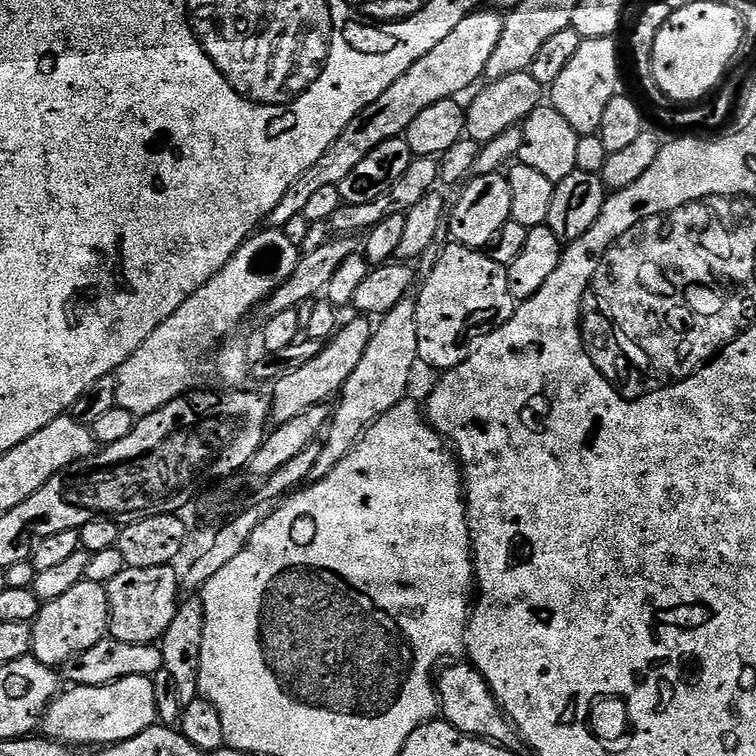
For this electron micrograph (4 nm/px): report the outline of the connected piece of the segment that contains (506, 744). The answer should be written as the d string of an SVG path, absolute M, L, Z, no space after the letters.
M452 662L449 668L441 667L438 675L435 677L436 695L438 697L438 708L442 713L443 719L447 720L458 730L462 730L462 734L470 734L478 736L485 740L491 740L492 743L500 745L501 748L515 749L518 744L518 733L512 721L504 715L504 711L500 709L500 703L494 698L494 694L490 690L490 686L482 678L482 674L478 669L472 667L471 663L456 664L460 662Z

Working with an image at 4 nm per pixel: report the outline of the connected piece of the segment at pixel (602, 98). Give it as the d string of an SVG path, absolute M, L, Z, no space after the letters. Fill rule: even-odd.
M612 38L597 40L581 39L578 54L566 65L566 70L558 74L558 78L550 86L550 104L574 126L581 136L591 136L599 129L602 114L610 98L618 95L616 88L620 84L620 56L616 53L617 41Z

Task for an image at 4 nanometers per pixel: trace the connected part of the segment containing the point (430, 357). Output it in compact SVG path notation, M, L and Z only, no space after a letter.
M455 242L436 260L415 293L418 322L418 360L421 365L456 368L477 342L510 322L518 302L510 294L508 269L494 262L487 251Z

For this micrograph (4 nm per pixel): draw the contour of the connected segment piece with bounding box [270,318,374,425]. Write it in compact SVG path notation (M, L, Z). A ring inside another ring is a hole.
M355 318L348 325L341 327L331 340L321 347L318 358L306 362L306 366L298 366L294 374L286 374L282 379L275 381L273 392L270 392L272 415L271 419L277 425L290 422L290 418L298 418L298 414L306 414L319 404L328 404L339 393L344 383L354 374L362 354L366 354L366 346L370 346L373 321L368 318Z

